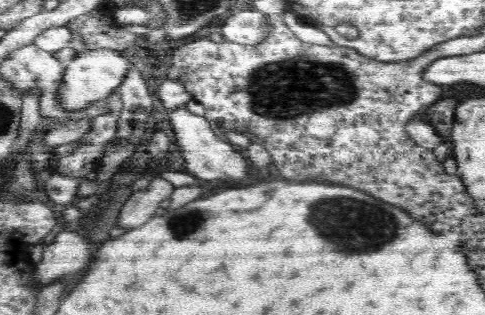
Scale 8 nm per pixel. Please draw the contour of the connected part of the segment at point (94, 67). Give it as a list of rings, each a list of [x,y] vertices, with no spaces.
[[[95,48],[76,54],[65,64],[65,67],[63,85],[56,97],[65,111],[79,111],[79,109],[85,109],[89,103],[102,101],[118,90],[127,77],[127,71],[135,66],[122,57],[119,50]]]

